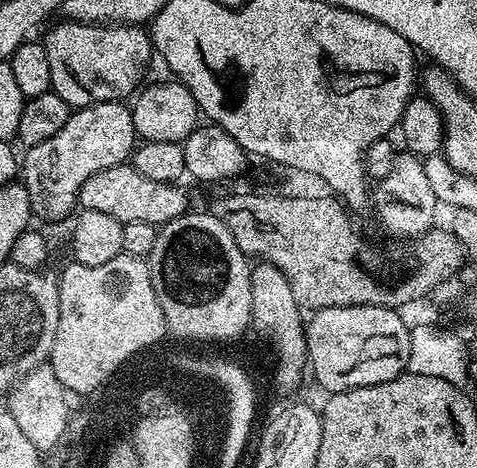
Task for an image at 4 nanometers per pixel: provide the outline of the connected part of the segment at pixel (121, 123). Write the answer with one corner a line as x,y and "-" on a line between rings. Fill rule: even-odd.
113,100
71,111
67,122
56,134
39,145
27,147
26,157
21,157
20,183
28,190
31,213
38,214
41,208
66,212
75,207
80,186
84,186
92,174
100,174
100,170
127,163
135,147
133,114
125,103

